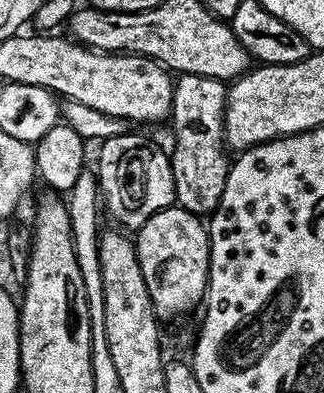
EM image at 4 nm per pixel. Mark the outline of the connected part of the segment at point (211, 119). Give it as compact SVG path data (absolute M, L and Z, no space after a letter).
M179 74L176 79L169 94L169 122L176 126L175 151L170 151L169 154L175 181L175 202L193 215L207 216L219 207L221 192L225 192L225 180L229 169L228 151L224 149L225 131L223 129L228 87L209 76Z

